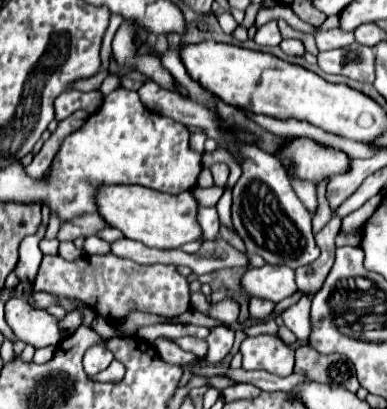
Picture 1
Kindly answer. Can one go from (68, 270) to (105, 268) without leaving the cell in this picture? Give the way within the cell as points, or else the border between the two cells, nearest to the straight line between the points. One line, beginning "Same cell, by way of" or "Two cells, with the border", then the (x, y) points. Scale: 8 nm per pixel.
Same cell, by way of (87, 272)

